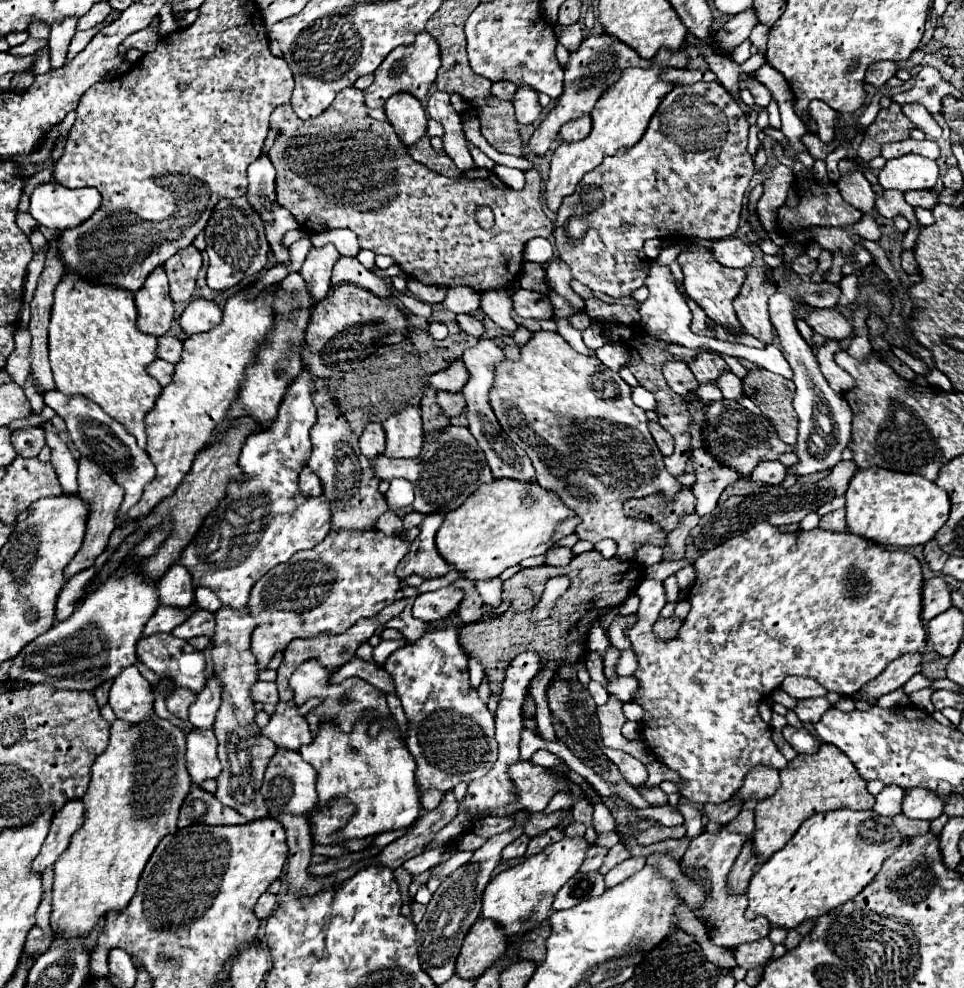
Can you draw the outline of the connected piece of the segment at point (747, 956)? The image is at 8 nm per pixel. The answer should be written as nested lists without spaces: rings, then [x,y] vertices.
[[[762,937],[754,943],[746,943],[746,945],[740,945],[736,947],[736,963],[738,967],[744,967],[744,969],[754,969],[754,967],[760,967],[764,965],[770,955],[774,951],[774,945],[768,937]]]

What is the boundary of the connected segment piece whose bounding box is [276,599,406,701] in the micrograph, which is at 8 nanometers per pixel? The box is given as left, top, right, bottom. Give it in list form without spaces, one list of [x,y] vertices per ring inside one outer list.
[[[404,599],[394,601],[394,603],[388,605],[384,611],[380,611],[376,617],[372,617],[372,619],[360,619],[360,623],[356,623],[356,627],[350,627],[344,635],[338,635],[338,637],[324,635],[324,639],[296,639],[296,643],[290,643],[290,645],[288,645],[288,651],[284,651],[284,659],[282,659],[280,667],[278,667],[278,679],[276,679],[276,685],[278,685],[280,701],[290,701],[290,699],[292,699],[294,693],[292,693],[292,687],[290,687],[288,679],[290,679],[290,675],[296,671],[298,665],[302,665],[302,663],[308,661],[308,659],[318,659],[320,665],[322,665],[328,673],[338,671],[342,665],[346,665],[348,661],[354,659],[356,649],[358,649],[362,643],[366,643],[366,641],[374,635],[374,631],[376,631],[378,625],[390,621],[392,617],[396,617],[396,615],[404,609],[404,603],[406,603]]]

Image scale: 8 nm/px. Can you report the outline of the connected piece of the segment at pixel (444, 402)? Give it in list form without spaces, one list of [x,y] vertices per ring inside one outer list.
[[[438,391],[438,405],[448,417],[460,415],[466,407],[466,399],[462,393],[448,393],[448,391]]]

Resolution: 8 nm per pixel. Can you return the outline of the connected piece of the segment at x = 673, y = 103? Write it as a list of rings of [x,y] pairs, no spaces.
[[[700,81],[700,83],[694,83],[694,85],[678,85],[660,103],[660,107],[658,107],[656,115],[652,117],[644,137],[634,147],[624,147],[614,157],[606,157],[600,167],[596,167],[594,171],[584,175],[584,179],[576,187],[574,195],[564,199],[562,207],[558,211],[556,229],[554,229],[558,257],[572,267],[574,279],[588,285],[592,291],[600,291],[600,293],[606,293],[610,297],[630,297],[632,291],[636,291],[638,287],[644,285],[648,269],[652,265],[652,261],[646,259],[646,255],[642,251],[644,241],[652,239],[652,237],[668,239],[672,235],[678,235],[680,239],[688,239],[688,237],[698,237],[698,239],[732,237],[738,229],[738,223],[740,223],[740,207],[742,207],[742,201],[744,201],[744,195],[746,195],[746,189],[748,189],[748,183],[750,183],[752,175],[754,175],[754,161],[748,153],[748,121],[746,121],[746,115],[742,113],[742,109],[738,107],[738,103],[728,95],[728,91],[720,83]]]

